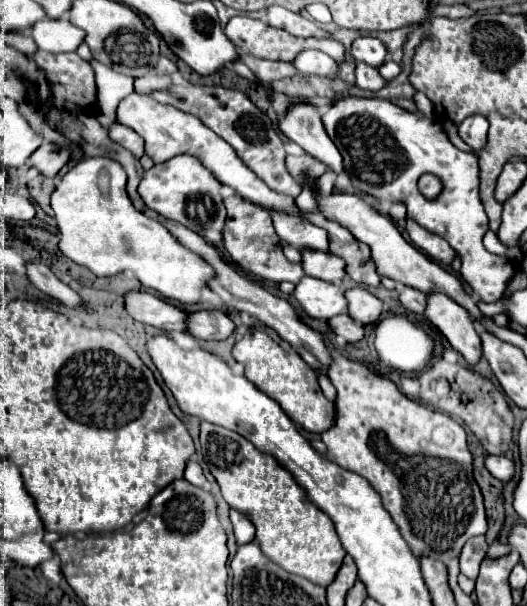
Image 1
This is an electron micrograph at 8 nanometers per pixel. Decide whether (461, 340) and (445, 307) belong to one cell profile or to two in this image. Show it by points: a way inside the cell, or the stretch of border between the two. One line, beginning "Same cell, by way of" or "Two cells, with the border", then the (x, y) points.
Same cell, by way of (448, 323)

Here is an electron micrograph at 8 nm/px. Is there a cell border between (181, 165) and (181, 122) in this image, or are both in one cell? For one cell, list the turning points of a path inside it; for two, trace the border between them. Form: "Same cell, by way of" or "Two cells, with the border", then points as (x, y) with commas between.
Two cells, with the border (155, 163), (171, 160), (177, 155), (189, 154), (200, 160), (223, 185)

